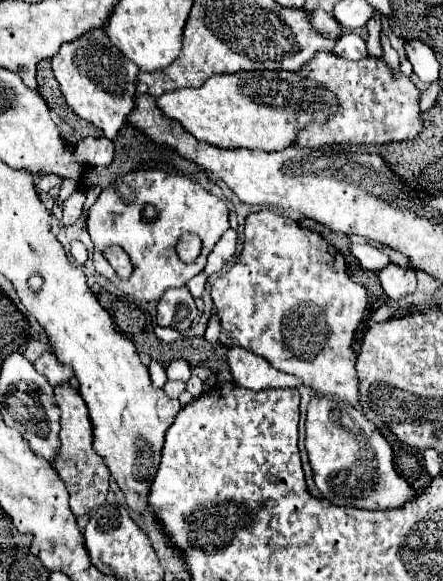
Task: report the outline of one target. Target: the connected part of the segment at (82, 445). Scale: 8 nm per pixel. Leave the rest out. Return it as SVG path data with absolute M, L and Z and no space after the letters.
M65 382L65 384L55 386L55 400L59 402L59 410L61 410L61 432L59 432L61 448L53 460L53 468L57 470L57 474L61 476L61 480L65 482L71 494L71 512L75 516L83 516L83 514L97 510L101 504L105 504L107 488L109 488L109 470L103 458L97 456L91 446L93 426L89 424L87 406L81 394Z

